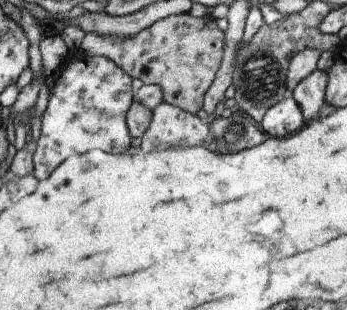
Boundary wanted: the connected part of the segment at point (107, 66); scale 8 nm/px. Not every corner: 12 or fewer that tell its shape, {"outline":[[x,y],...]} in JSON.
{"outline":[[71,51],[37,139],[35,177],[127,153],[133,77]]}

